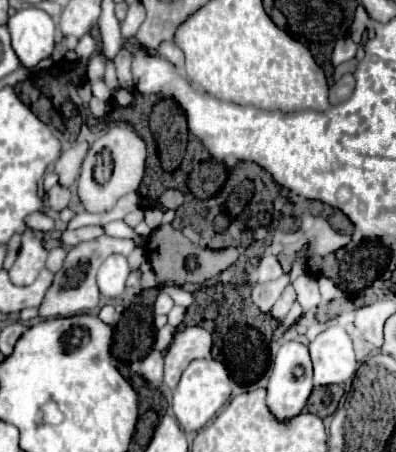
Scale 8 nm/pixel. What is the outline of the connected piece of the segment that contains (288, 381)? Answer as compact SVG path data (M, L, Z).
M295 340L285 342L275 356L275 370L267 386L267 406L271 408L271 412L275 412L275 416L279 416L281 420L287 420L295 416L295 412L301 412L305 408L312 390L313 366L307 346Z

